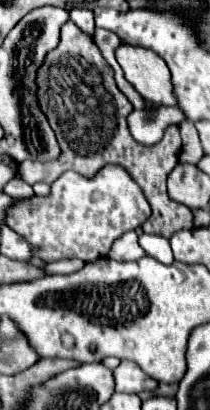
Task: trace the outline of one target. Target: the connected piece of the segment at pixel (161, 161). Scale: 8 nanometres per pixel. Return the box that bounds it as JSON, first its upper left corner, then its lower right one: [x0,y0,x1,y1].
[19,20,193,238]

